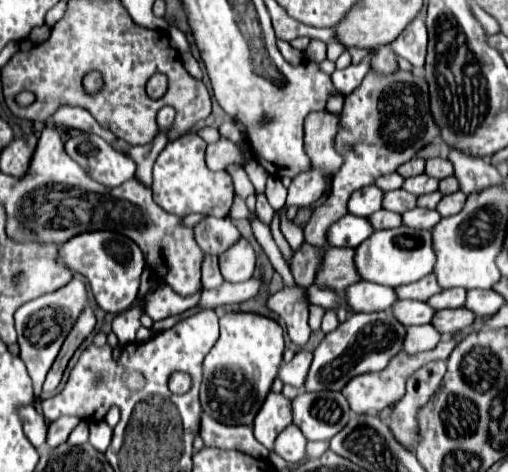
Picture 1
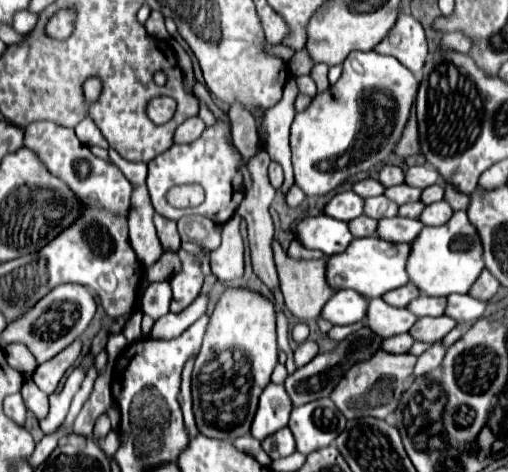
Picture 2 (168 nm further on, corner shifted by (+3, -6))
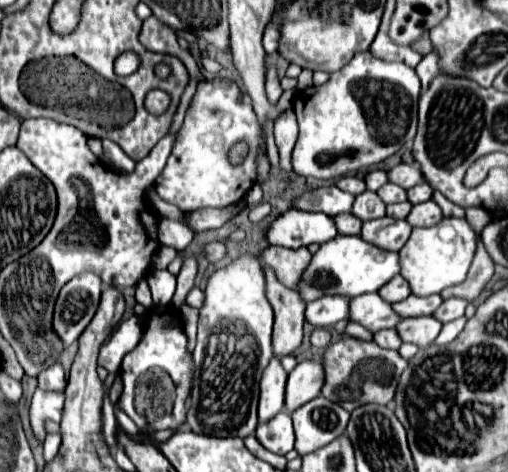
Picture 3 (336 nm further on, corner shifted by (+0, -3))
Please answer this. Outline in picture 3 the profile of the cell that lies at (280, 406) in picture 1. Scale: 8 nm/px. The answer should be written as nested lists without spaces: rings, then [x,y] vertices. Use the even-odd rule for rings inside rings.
[[[274,358],[262,374],[260,380],[260,406],[258,420],[268,422],[278,412],[284,410],[284,388],[286,388],[286,372],[280,366],[280,360]]]

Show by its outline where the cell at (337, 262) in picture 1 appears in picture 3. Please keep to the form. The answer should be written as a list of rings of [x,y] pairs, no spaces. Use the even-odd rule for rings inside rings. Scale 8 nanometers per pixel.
[[[270,246],[262,254],[262,262],[270,264],[276,272],[278,280],[282,280],[282,284],[286,284],[292,290],[298,290],[298,284],[310,264],[310,258],[312,258],[312,254],[306,246],[302,246],[298,250],[290,250],[284,246]]]

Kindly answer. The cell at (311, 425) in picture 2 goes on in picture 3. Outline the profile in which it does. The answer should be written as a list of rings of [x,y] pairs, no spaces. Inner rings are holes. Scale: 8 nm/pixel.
[[[318,396],[308,404],[292,412],[294,432],[296,432],[296,450],[300,456],[310,454],[334,438],[342,436],[346,430],[350,414],[338,404]]]

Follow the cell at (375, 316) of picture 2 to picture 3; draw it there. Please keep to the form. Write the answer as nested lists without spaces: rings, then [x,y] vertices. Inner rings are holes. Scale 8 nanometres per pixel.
[[[362,294],[358,298],[352,298],[354,304],[350,304],[350,320],[362,324],[372,334],[388,328],[396,328],[396,324],[402,320],[392,304],[388,304],[380,294]]]

